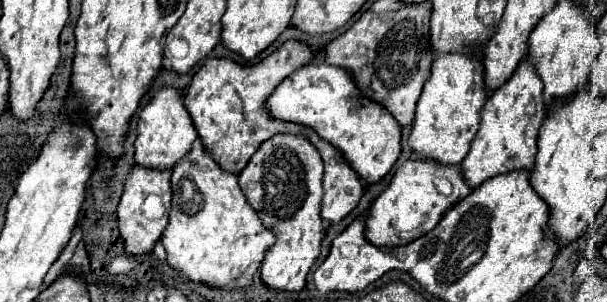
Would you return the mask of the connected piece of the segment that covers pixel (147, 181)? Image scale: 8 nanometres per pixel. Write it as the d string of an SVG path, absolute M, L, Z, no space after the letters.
M134 165L130 177L126 179L124 193L122 193L118 211L116 211L118 229L122 235L126 253L142 255L142 253L150 253L154 249L154 245L160 241L160 237L168 225L170 197L172 197L170 171L156 171L156 169L146 169L146 167Z

